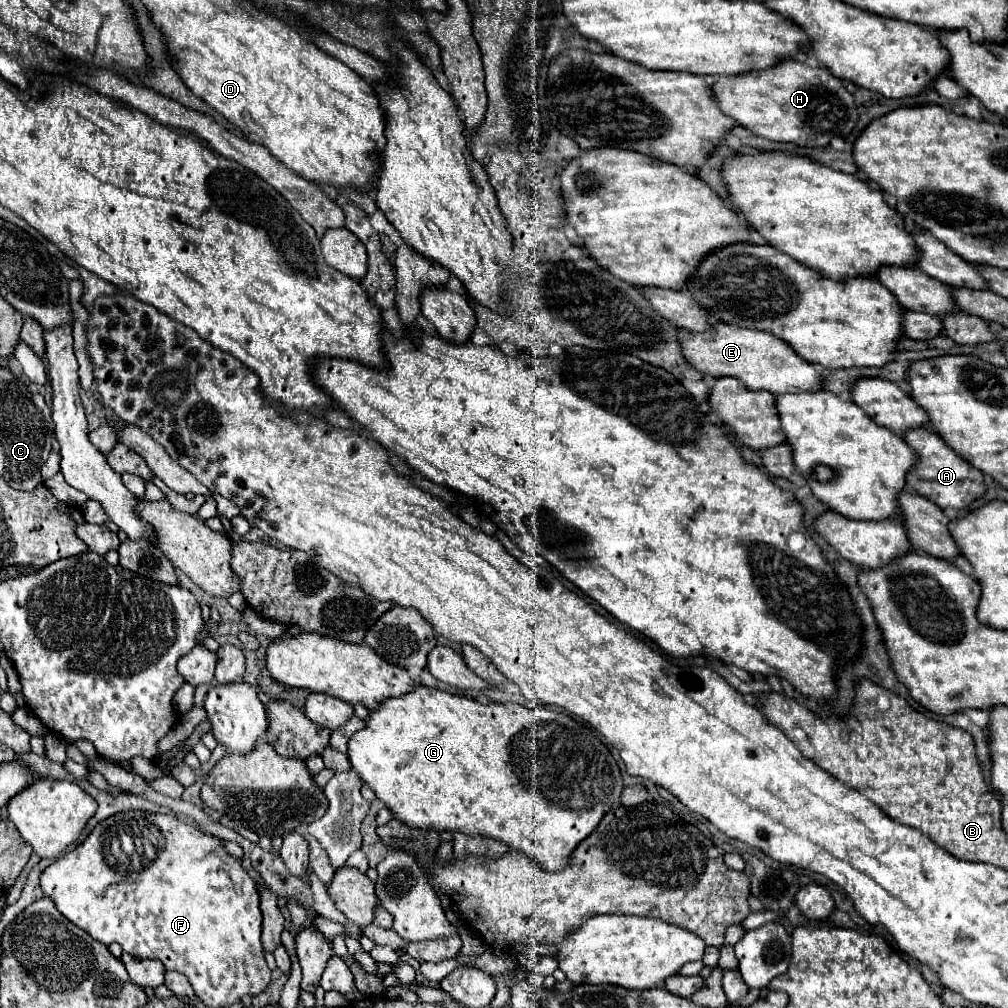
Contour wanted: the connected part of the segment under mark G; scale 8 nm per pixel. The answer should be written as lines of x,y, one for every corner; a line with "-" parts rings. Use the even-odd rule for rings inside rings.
418,685
416,691
410,691
402,697
392,697
386,699
376,711
370,713
370,719
366,721
366,727
358,733
348,743
348,757
352,763
352,769
360,775
360,779
376,793
376,797
392,811
394,817
402,819
410,827
418,829
434,829
434,831
450,831
450,833
464,833
464,835
482,835
490,839
498,839
506,843
510,849
522,851
530,857
534,857
546,871
562,871
578,847
582,839
586,839
602,821
602,817
620,803
620,793
624,789
622,785
622,775
620,769
608,751
606,743
600,739
600,735
594,731
594,741
592,741
592,729
590,725
572,715
566,715
562,711
552,711
546,707
522,707
516,703
488,703
482,705
474,699
452,695
440,689
424,687

